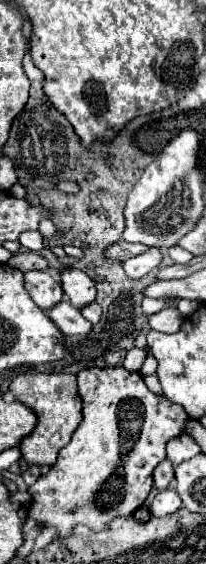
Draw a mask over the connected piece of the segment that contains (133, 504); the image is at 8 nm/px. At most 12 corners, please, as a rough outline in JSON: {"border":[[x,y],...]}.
{"border":[[123,365],[83,369],[83,421],[29,487],[55,539],[153,487],[189,419]]}

